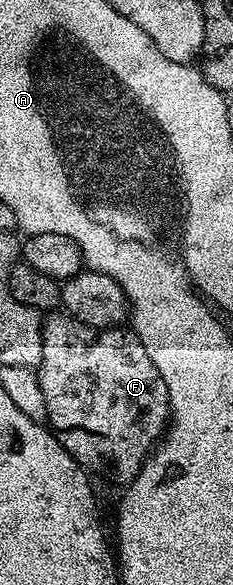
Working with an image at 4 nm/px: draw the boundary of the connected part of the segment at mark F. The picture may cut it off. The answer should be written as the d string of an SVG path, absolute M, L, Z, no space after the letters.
M57 315L46 316L41 326L43 355L41 356L40 363L35 367L37 378L39 379L39 387L43 389L43 403L47 403L47 411L49 412L47 418L48 428L55 434L58 443L86 470L105 469L110 465L113 468L115 480L122 481L122 483L131 482L141 473L141 468L145 466L145 458L153 452L169 424L169 392L167 391L167 383L163 379L163 375L159 375L155 363L151 363L151 355L147 355L143 343L137 338L132 328L114 327L96 330L90 327L90 325L79 323L68 315L60 315L61 317L53 316Z

